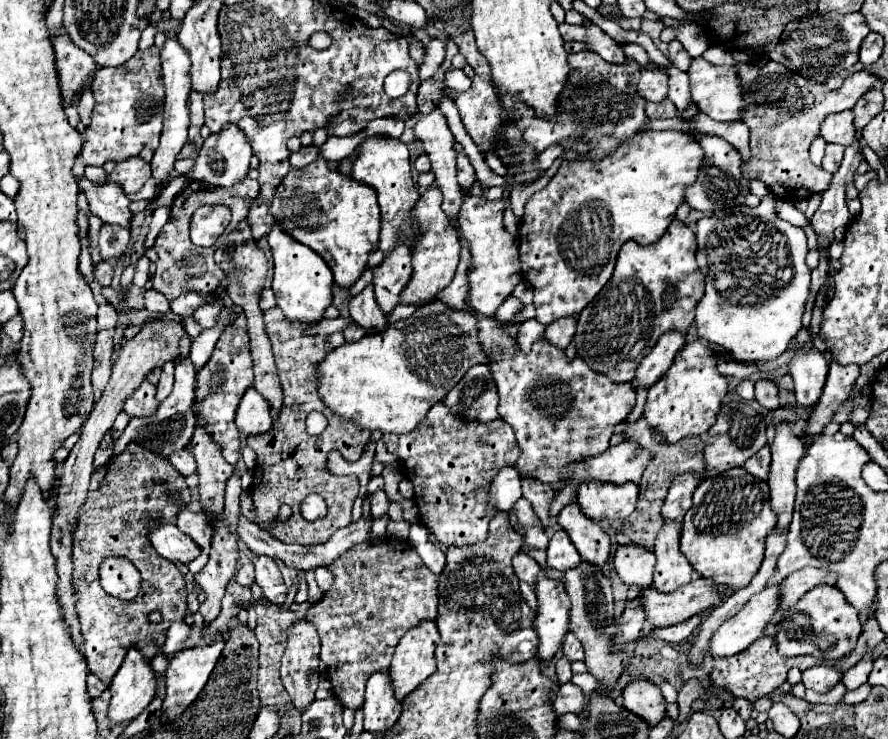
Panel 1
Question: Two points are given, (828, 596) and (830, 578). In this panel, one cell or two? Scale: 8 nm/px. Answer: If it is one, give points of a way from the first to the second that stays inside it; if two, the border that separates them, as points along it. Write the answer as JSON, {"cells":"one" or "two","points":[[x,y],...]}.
{"cells":"two","points":[[782,611],[789,609],[790,607],[793,607],[808,591],[810,591],[810,589],[815,589],[820,585],[837,586]]}

